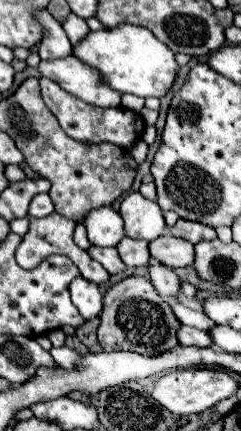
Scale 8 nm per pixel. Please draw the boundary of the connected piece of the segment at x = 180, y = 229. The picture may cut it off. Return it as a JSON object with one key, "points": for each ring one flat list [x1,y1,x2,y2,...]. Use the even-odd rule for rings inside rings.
{"points":[[176,220,176,224,172,228,168,228,168,234,176,236,176,238,184,238,192,244,198,244,200,240,214,240,216,238,216,230,208,228,206,224,200,222,192,222,192,220]]}

